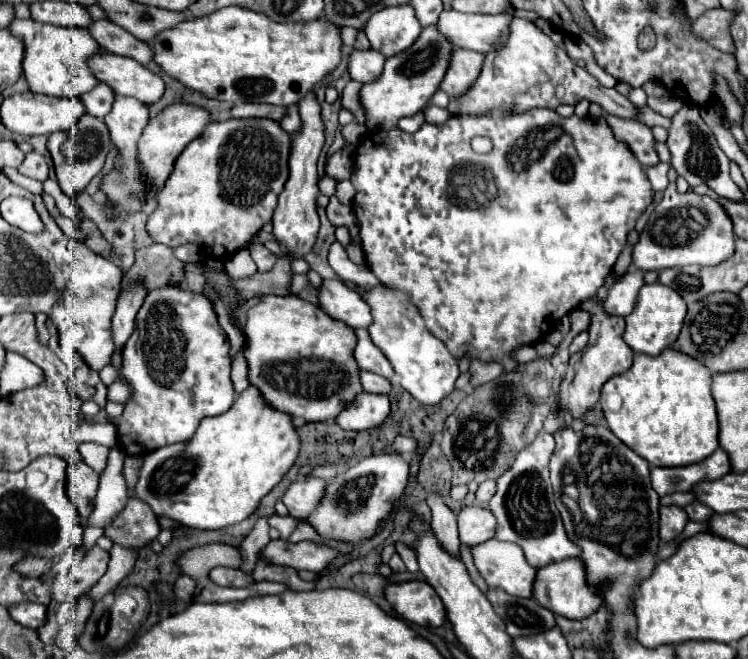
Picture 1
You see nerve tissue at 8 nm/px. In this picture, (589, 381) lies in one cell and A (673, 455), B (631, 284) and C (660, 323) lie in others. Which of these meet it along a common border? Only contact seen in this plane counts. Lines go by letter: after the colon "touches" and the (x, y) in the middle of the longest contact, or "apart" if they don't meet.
A: touches (612, 377)
B: touches (609, 314)
C: touches (624, 338)

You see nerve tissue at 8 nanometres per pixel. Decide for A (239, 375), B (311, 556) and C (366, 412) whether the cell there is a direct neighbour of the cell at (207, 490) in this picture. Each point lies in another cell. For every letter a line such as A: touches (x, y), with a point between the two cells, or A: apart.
A: touches (243, 391)
B: apart
C: touches (267, 403)

